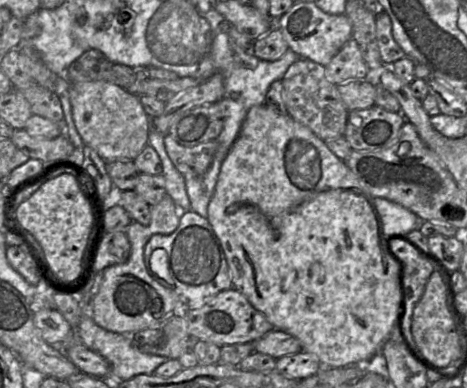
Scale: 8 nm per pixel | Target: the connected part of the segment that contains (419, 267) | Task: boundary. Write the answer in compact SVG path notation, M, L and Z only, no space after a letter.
M399 237L388 240L392 254L402 264L401 284L405 296L402 331L407 340L416 347L411 332L412 313L424 293L428 279L436 269L430 261L412 249L405 254L399 254L395 248L400 242Z

